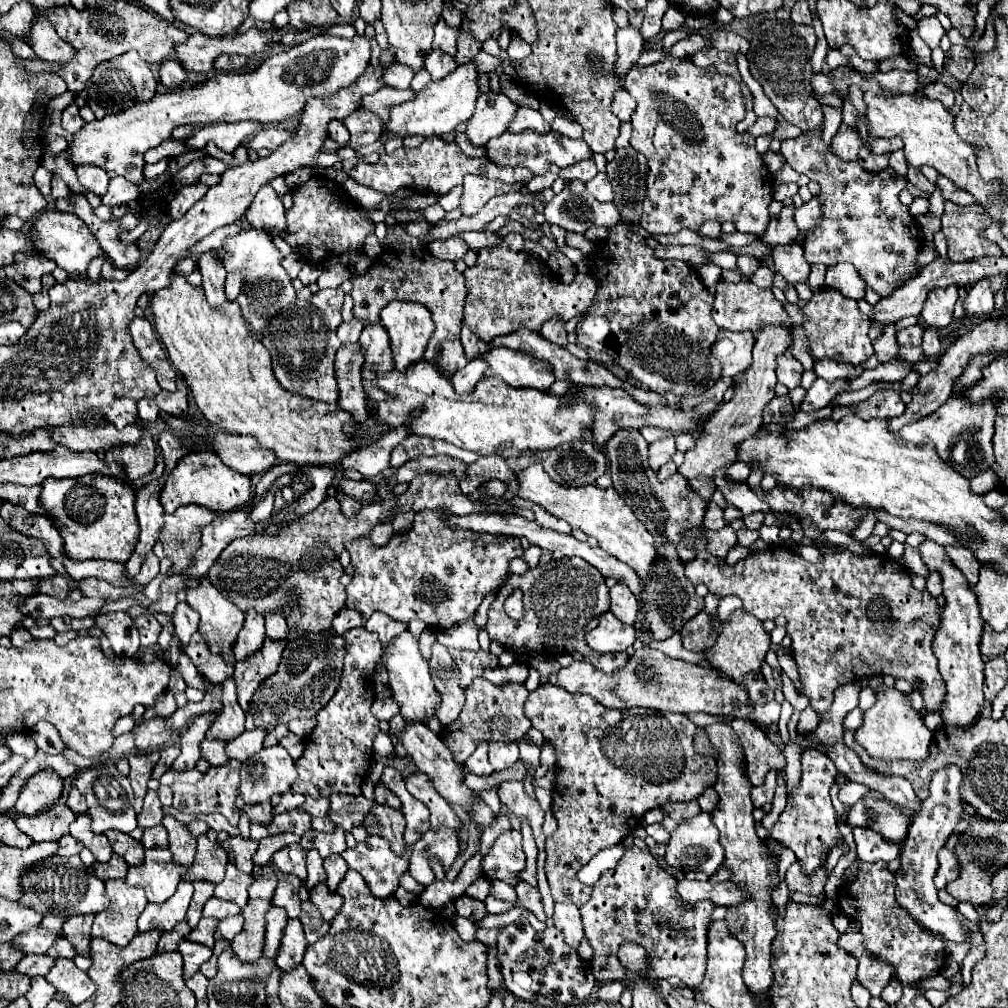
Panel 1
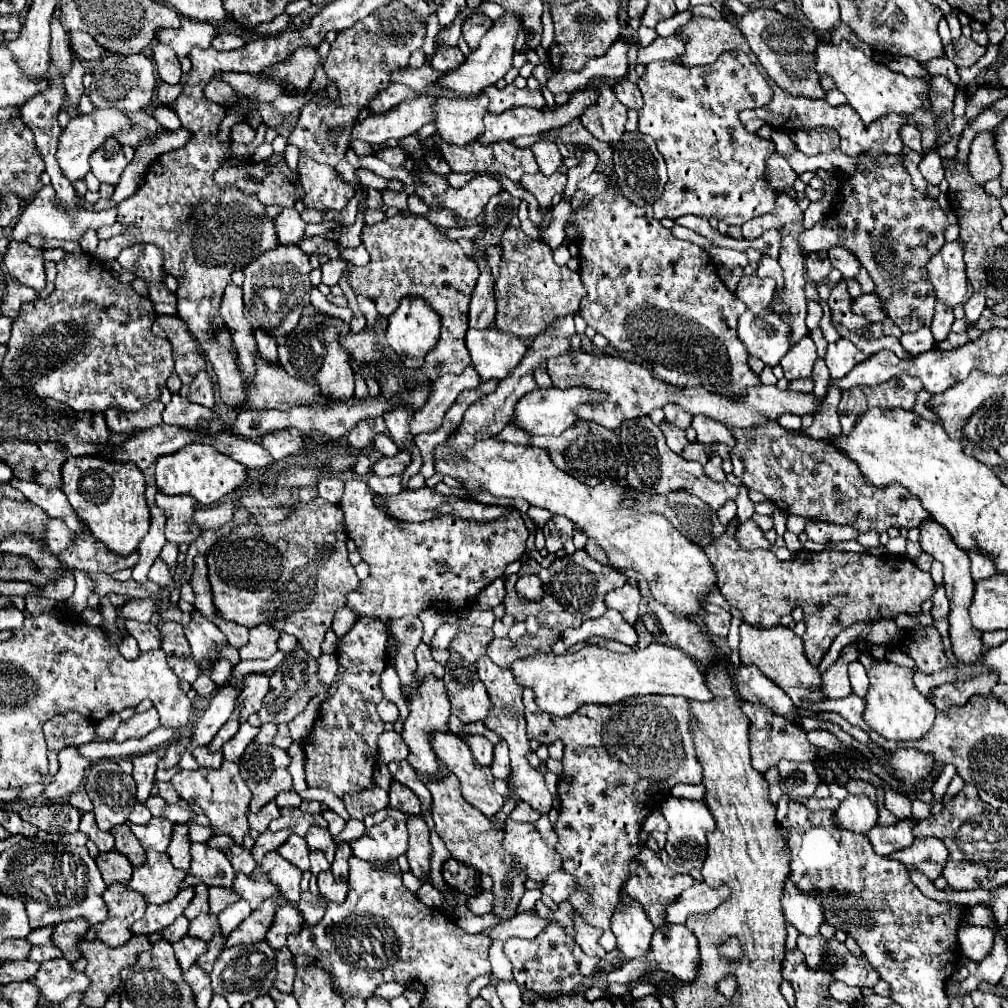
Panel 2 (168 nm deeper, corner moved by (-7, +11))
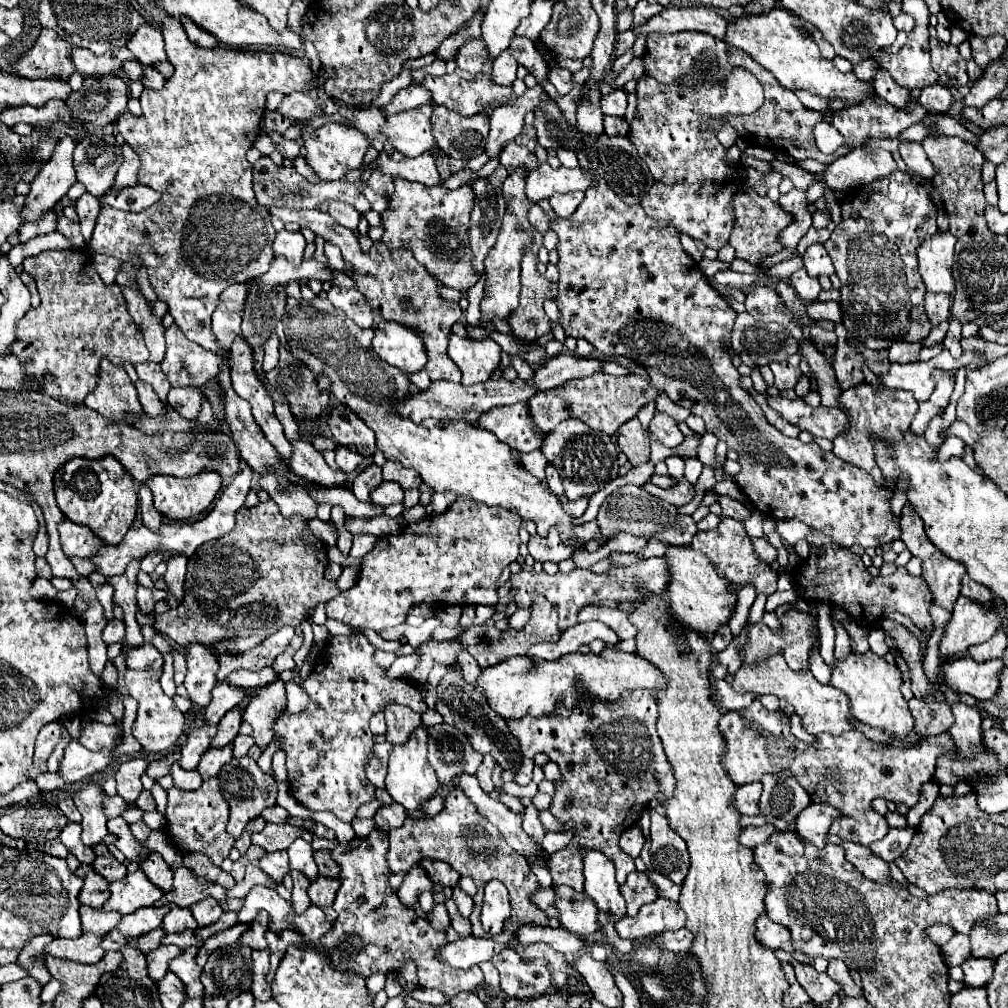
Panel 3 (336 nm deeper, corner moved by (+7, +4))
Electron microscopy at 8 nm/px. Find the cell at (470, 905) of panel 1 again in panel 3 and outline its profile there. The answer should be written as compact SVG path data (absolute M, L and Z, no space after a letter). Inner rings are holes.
M422 859L420 865L424 867L424 871L428 873L428 877L434 881L434 883L440 883L440 885L450 885L454 887L460 879L460 875L446 863L442 861L434 861L434 859Z

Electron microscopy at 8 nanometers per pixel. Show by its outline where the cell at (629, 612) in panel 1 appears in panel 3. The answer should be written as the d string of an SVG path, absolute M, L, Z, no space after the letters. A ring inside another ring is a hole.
M582 607L580 615L578 615L578 621L584 623L584 621L602 621L606 623L616 635L620 641L624 639L632 639L636 635L636 629L630 625L628 621L628 613L620 611L620 609L612 609L612 607Z

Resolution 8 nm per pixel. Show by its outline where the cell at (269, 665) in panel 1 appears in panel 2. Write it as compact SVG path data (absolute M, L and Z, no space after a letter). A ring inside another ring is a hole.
M250 672L244 676L244 688L240 692L240 720L246 722L250 714L260 710L262 698L268 692L268 672Z

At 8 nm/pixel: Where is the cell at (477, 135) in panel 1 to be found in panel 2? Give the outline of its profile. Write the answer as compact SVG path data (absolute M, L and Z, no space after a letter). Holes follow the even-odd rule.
M488 96L444 98L436 104L438 134L450 144L472 144L484 132L484 114L488 112Z

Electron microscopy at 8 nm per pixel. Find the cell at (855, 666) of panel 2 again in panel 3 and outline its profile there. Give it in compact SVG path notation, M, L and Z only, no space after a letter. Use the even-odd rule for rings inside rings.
M826 601L818 603L818 631L820 631L820 655L822 659L834 667L834 627L830 623L830 611L832 605Z

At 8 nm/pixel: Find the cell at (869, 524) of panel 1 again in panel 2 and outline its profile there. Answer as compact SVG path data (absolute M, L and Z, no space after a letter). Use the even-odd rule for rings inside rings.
M808 520L806 534L812 542L824 544L824 542L838 542L838 540L856 540L860 532L848 524L828 524L818 520Z

